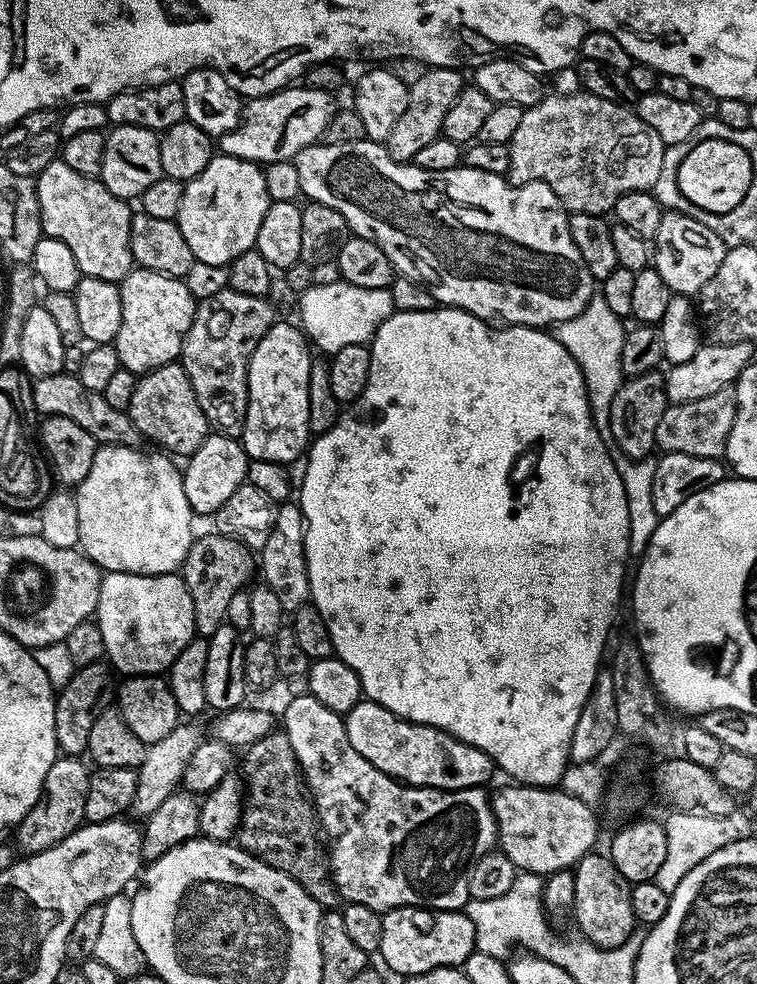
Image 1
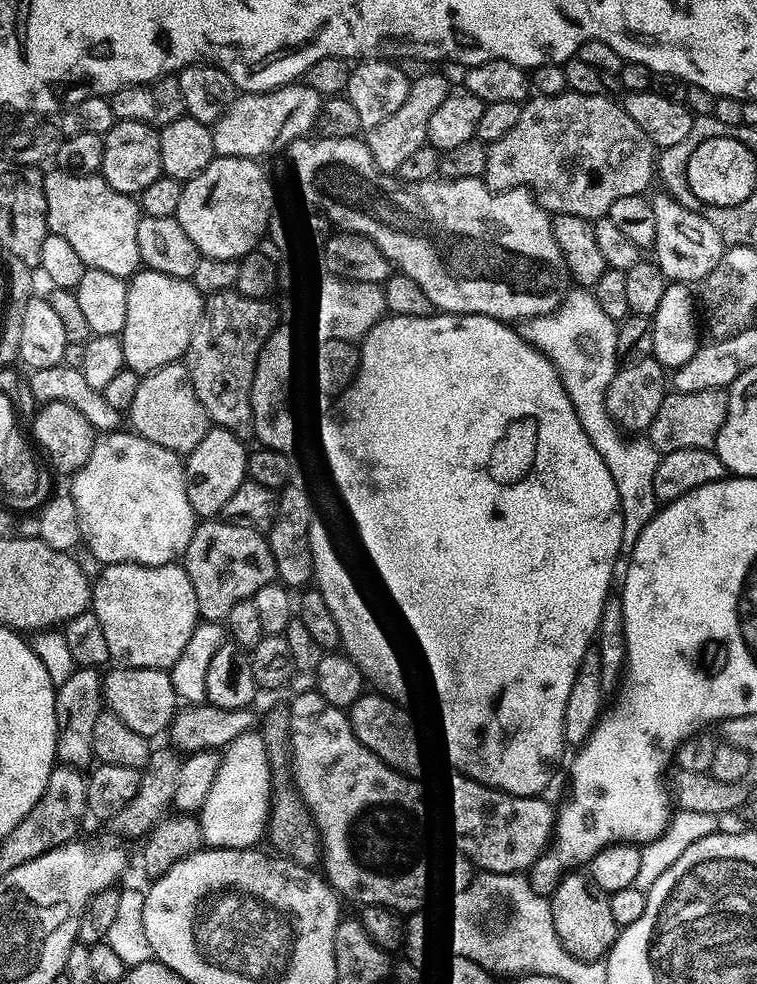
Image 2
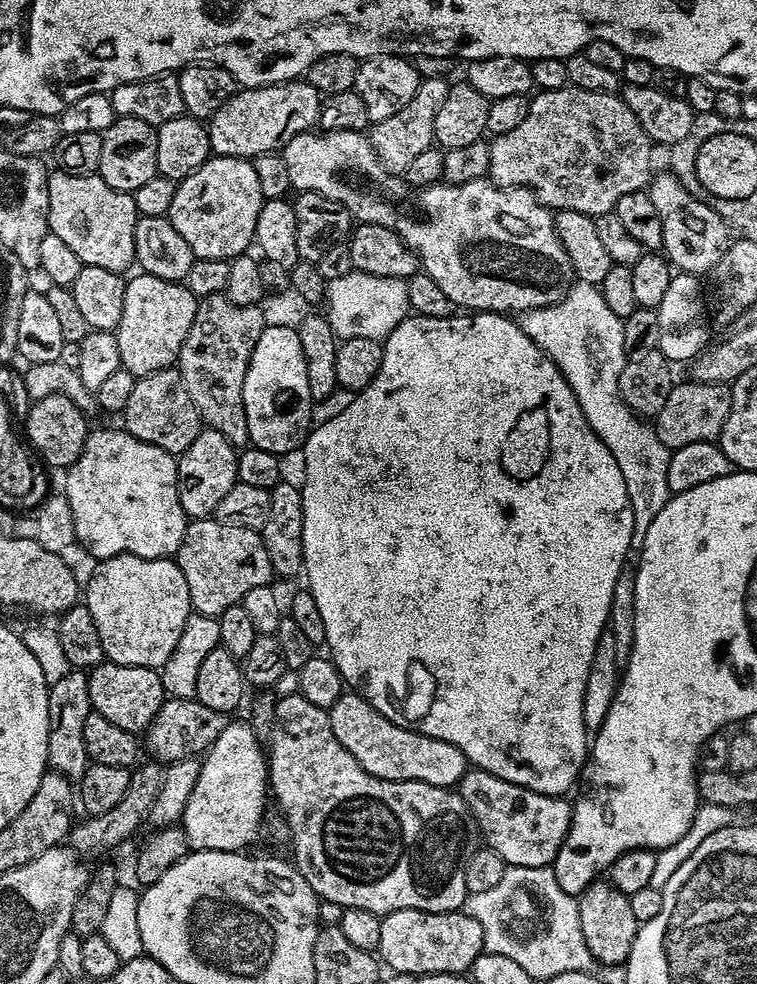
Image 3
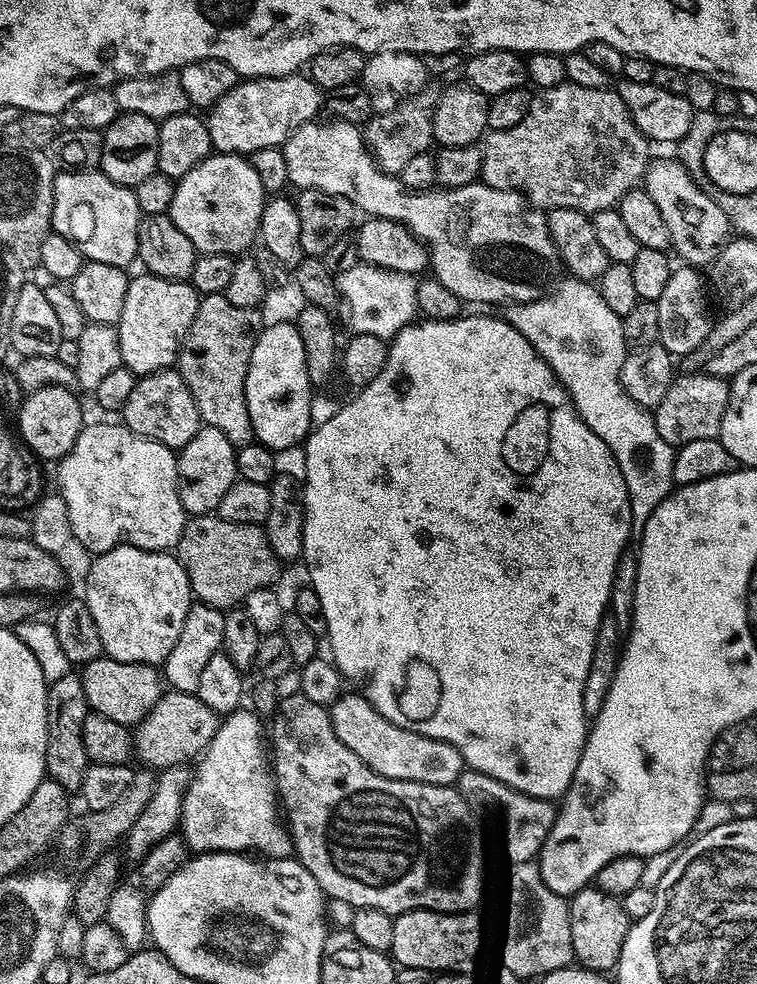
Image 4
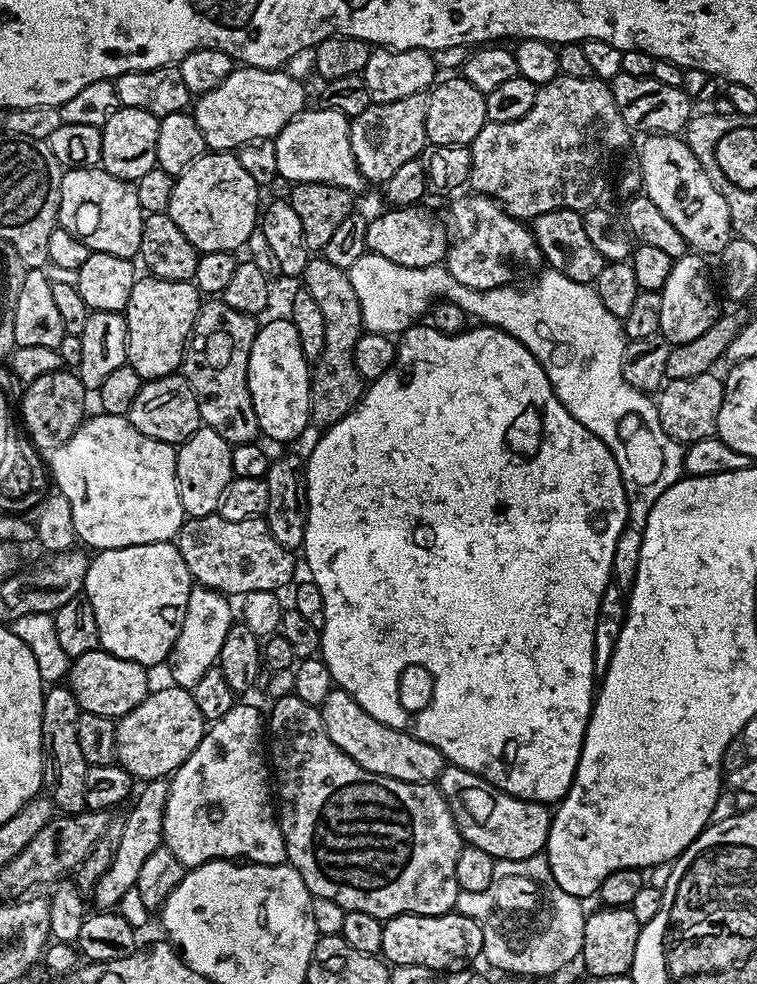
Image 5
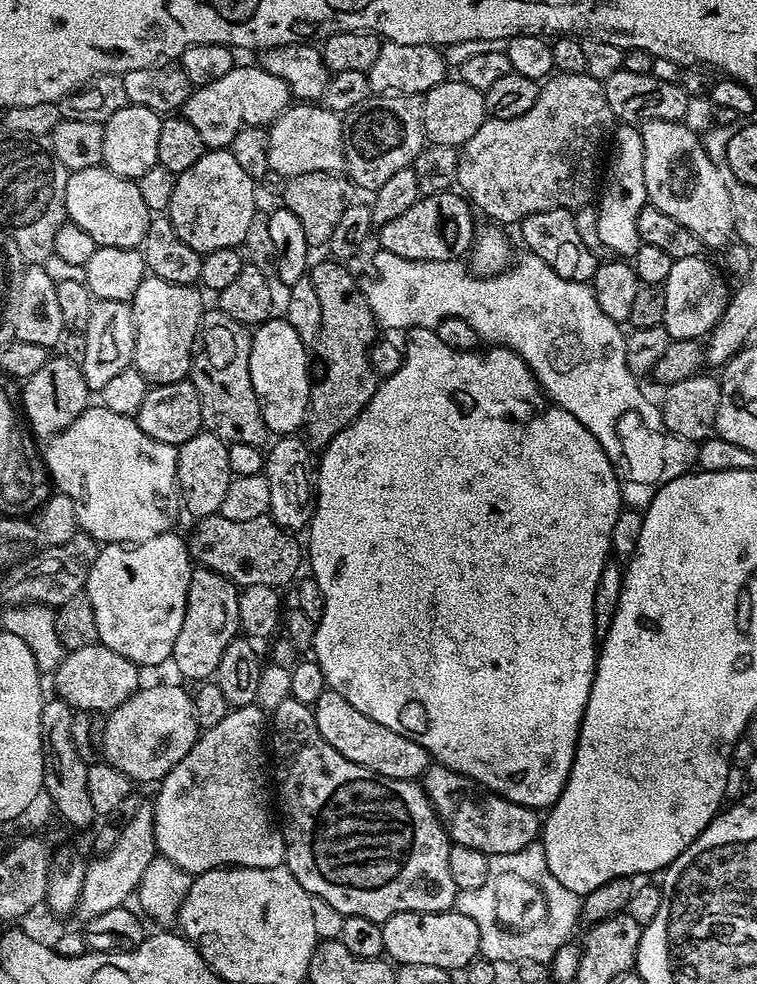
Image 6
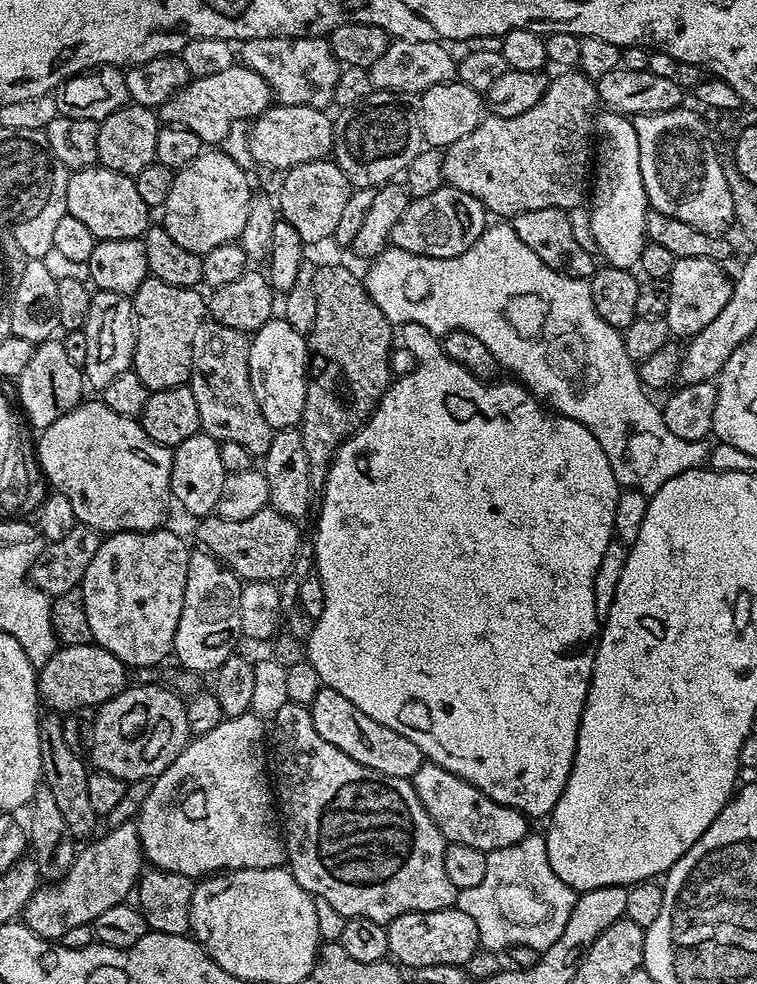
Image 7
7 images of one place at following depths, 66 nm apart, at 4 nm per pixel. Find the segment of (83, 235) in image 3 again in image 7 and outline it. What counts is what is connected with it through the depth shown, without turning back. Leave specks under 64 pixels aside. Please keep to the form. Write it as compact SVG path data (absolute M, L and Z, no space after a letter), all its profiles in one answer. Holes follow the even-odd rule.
M103 166L73 171L66 186L68 215L78 218L97 240L139 240L150 227L150 210L138 194L131 176L123 176Z

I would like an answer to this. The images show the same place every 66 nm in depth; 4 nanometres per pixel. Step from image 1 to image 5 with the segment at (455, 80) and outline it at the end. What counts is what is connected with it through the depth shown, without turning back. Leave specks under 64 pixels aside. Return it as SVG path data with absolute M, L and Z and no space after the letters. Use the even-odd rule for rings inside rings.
M427 95L408 96L385 104L369 104L362 114L351 117L349 126L350 149L354 162L369 185L383 186L406 162L417 159L428 144L426 134Z

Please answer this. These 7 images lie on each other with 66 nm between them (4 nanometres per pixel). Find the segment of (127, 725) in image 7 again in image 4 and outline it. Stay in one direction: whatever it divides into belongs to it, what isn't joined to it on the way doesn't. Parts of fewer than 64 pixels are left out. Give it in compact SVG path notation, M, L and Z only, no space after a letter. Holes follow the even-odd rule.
M168 690L134 728L134 756L152 770L178 768L195 761L214 738L218 716L191 692Z

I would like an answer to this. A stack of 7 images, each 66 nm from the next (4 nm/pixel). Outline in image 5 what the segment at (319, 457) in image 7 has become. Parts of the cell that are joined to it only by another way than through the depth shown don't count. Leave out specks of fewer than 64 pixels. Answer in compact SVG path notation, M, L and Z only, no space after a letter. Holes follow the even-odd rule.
M323 258L309 259L302 277L302 288L318 302L325 319L325 346L319 359L311 369L312 377L312 415L313 425L327 426L338 422L344 415L355 408L356 401L364 395L365 381L355 368L353 352L355 344L362 335L364 319L360 313L357 295L350 286L347 271L334 266L334 262Z

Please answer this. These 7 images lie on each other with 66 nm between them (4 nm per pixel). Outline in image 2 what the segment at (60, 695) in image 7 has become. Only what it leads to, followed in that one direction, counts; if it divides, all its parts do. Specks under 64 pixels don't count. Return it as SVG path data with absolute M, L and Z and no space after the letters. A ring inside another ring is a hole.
M116 666L113 669L113 672L105 671L102 676L103 703L107 711L118 714L130 730L138 730L143 736L155 738L163 728L165 731L178 711L178 697L171 675L162 668Z

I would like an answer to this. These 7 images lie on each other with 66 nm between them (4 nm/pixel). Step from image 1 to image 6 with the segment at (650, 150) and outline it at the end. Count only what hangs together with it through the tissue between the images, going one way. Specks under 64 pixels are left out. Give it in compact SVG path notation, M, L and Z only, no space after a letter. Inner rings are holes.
M556 72L543 81L540 97L526 114L518 114L518 118L505 120L485 119L482 126L459 149L460 161L456 184L459 191L477 209L480 208L489 216L489 221L497 225L519 225L521 220L530 214L538 214L538 210L554 210L555 208L583 208L593 203L598 192L596 175L601 175L600 147L604 144L604 135L613 127L614 117L606 102L604 85L601 81L588 75L566 74Z

